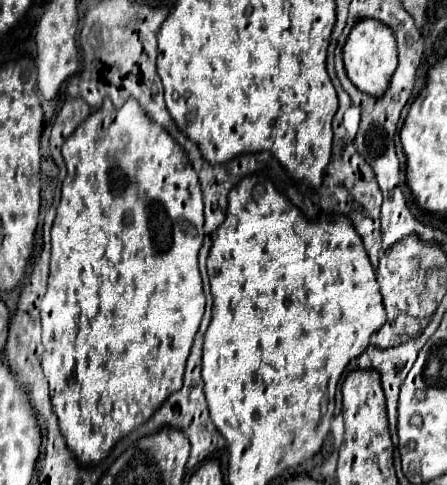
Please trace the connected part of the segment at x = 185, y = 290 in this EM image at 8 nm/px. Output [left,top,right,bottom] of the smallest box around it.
[41,100,205,466]

